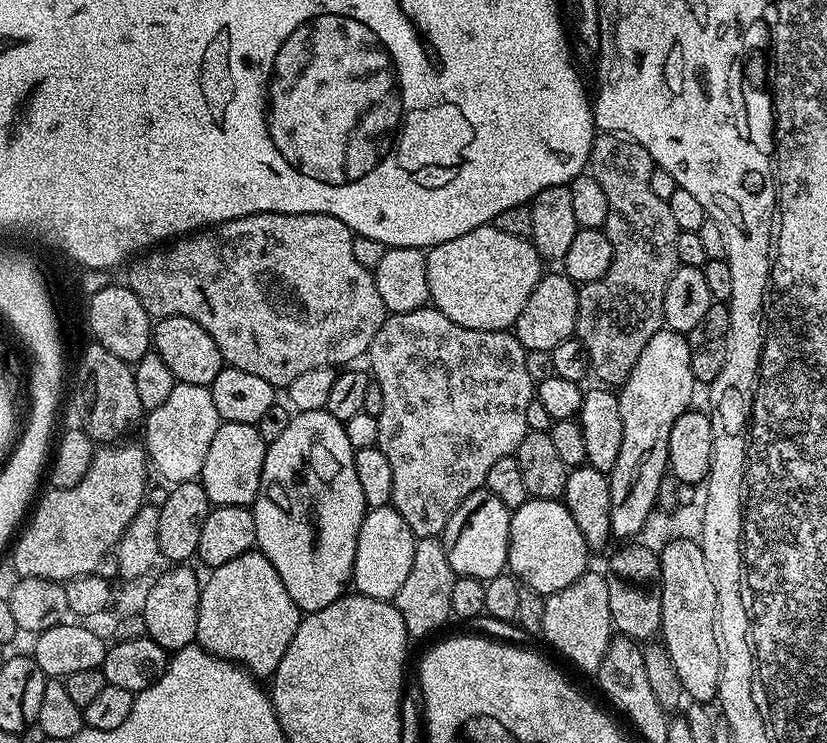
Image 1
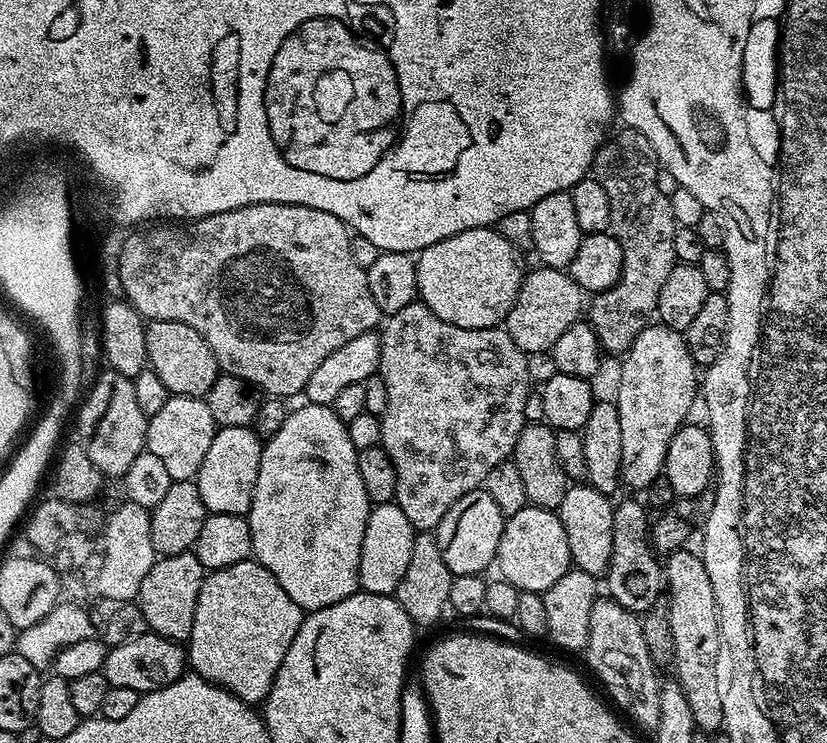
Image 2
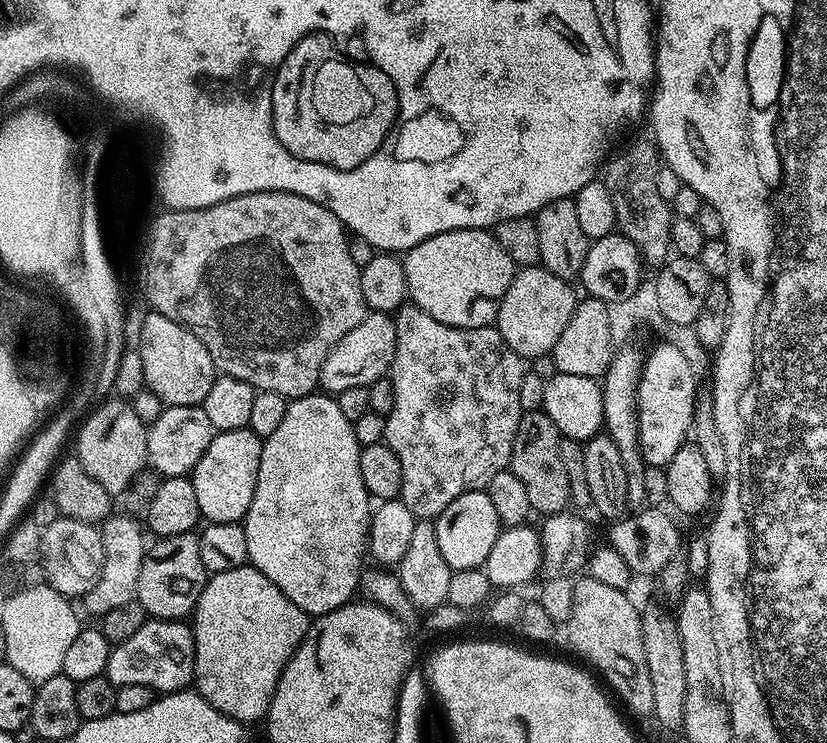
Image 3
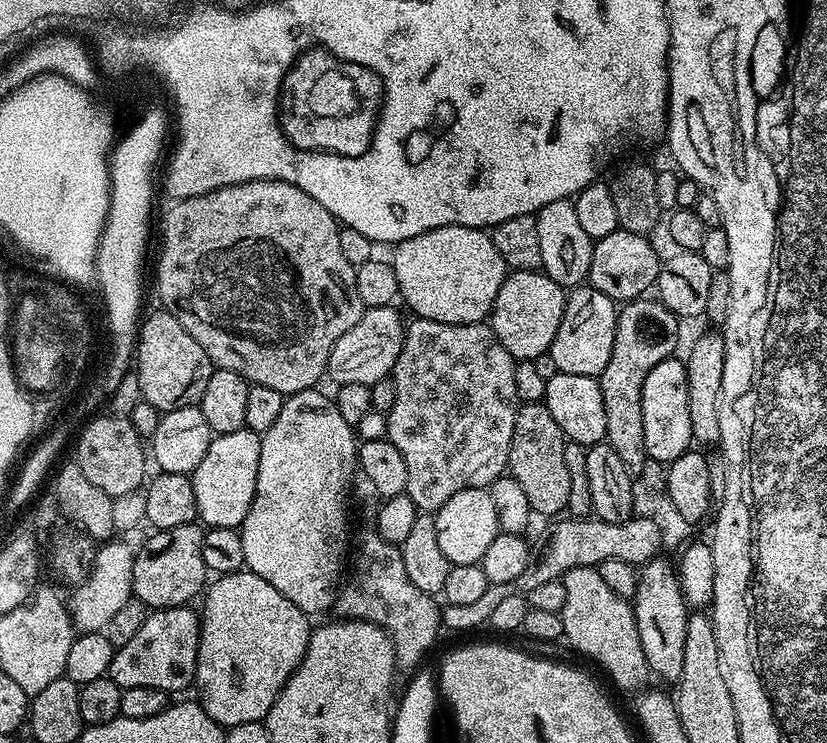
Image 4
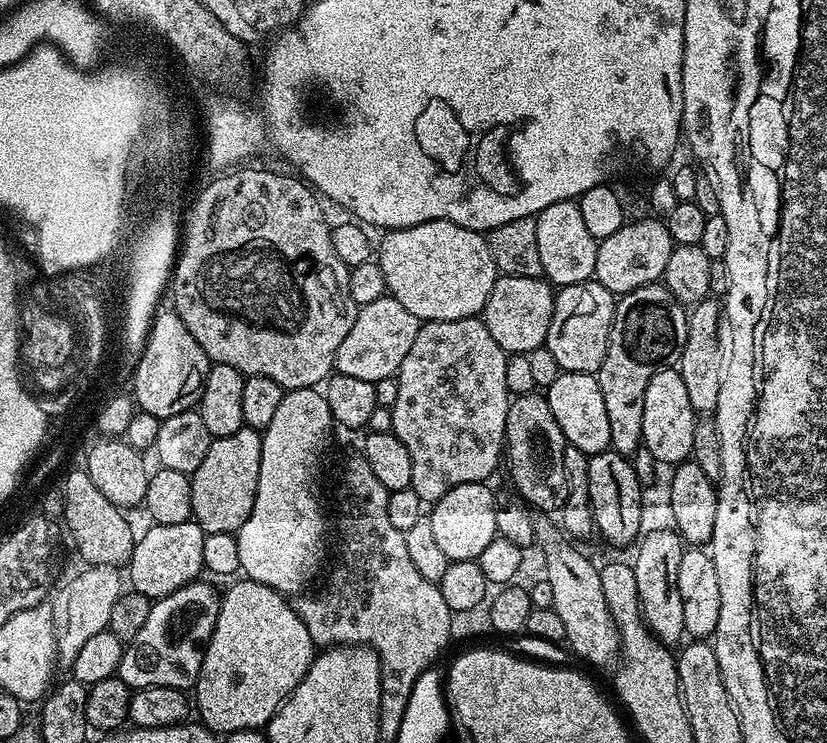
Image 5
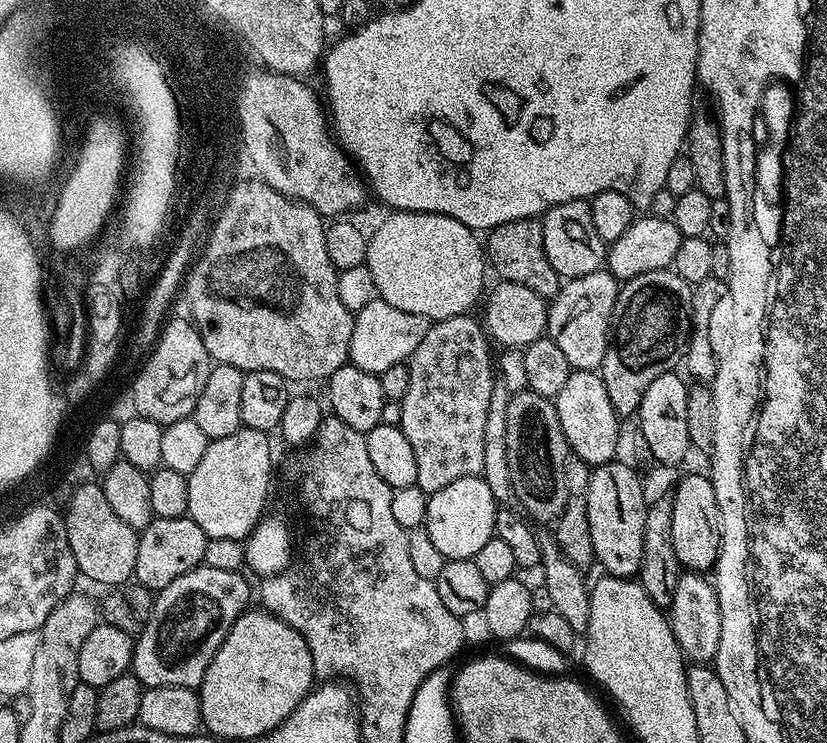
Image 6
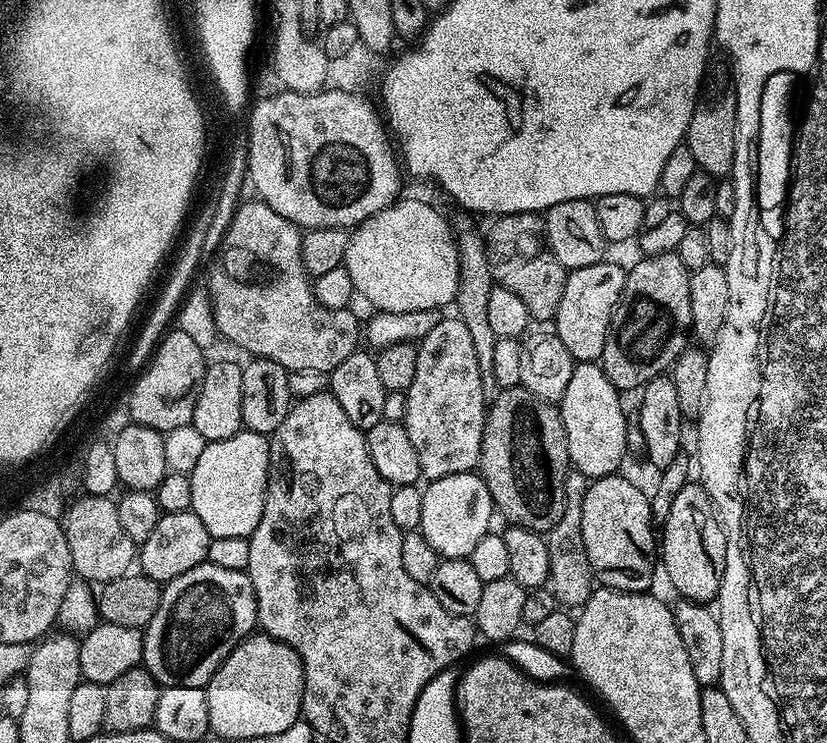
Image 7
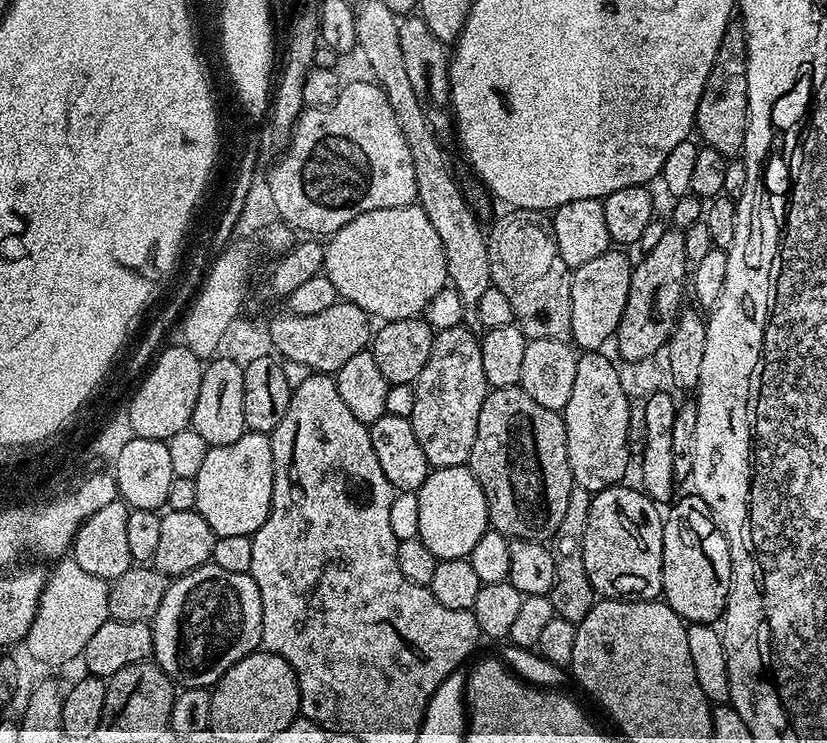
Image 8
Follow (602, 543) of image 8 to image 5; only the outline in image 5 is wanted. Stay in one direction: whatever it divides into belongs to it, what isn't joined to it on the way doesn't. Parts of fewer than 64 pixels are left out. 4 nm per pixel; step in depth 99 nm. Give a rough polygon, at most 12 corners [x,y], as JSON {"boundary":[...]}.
{"boundary":[[588,457],[595,531],[612,544],[641,535],[642,486],[633,461]]}

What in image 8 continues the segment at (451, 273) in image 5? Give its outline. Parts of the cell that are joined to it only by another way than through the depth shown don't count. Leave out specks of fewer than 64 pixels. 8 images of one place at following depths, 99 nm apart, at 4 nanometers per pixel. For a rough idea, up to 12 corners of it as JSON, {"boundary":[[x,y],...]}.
{"boundary":[[415,203],[332,233],[323,275],[387,322],[448,283],[442,238]]}

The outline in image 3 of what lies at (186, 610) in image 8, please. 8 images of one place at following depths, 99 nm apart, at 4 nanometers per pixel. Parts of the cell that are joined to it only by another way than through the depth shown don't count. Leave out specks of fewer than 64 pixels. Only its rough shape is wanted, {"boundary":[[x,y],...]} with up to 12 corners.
{"boundary":[[148,618],[115,645],[108,681],[187,689],[196,661],[184,620]]}

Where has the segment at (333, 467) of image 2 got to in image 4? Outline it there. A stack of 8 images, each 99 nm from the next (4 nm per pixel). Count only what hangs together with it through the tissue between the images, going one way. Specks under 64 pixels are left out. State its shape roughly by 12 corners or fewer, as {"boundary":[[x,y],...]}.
{"boundary":[[331,395],[285,399],[238,529],[247,571],[333,607],[358,437]]}

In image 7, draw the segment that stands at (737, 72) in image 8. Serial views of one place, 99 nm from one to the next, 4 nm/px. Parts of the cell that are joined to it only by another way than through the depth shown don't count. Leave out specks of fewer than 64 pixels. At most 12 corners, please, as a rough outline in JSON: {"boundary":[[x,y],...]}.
{"boundary":[[713,63],[684,135],[701,172],[729,175],[736,93]]}

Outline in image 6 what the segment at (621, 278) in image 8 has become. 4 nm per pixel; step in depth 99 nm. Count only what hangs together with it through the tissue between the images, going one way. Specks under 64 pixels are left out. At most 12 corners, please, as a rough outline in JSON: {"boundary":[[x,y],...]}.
{"boundary":[[608,270],[564,280],[548,331],[566,362],[606,358],[622,284]]}

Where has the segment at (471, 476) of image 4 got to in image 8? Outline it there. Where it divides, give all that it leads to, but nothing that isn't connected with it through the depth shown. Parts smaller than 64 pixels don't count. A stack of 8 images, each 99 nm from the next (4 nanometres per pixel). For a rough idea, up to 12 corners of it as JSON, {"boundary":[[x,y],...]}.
{"boundary":[[439,329],[414,385],[433,469],[467,465],[488,397],[480,336]]}

